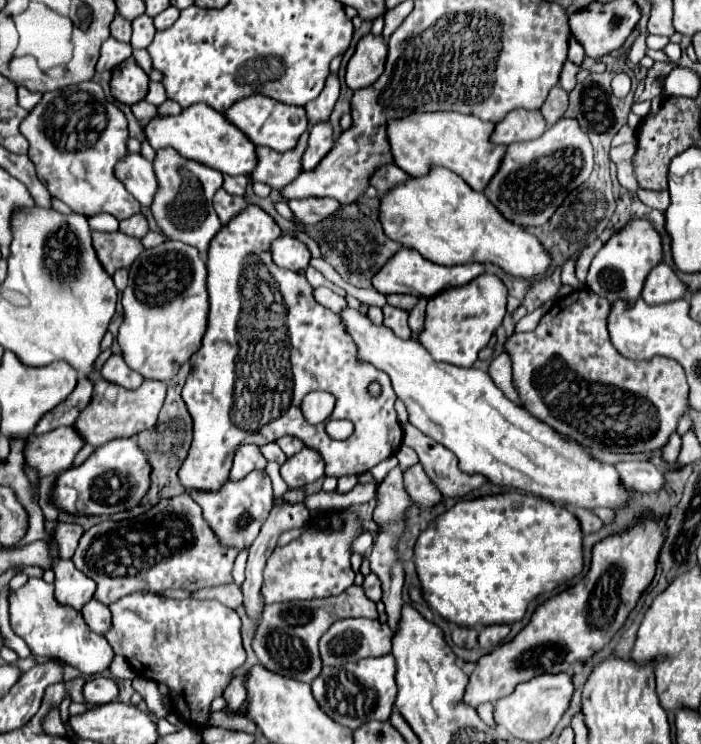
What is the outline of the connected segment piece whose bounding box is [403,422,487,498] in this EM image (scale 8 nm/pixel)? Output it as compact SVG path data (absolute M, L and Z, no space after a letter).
M409 422L403 426L403 444L417 452L425 474L431 478L443 498L465 496L487 482L485 476L461 472L451 450L431 440L429 436L423 436L423 432L419 432L419 428L411 426Z

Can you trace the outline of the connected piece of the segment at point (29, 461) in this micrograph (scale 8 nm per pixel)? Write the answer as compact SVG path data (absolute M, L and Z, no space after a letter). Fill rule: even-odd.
M55 428L41 436L31 434L23 448L25 466L33 468L39 478L65 472L71 468L83 446L83 438L75 432L75 428Z

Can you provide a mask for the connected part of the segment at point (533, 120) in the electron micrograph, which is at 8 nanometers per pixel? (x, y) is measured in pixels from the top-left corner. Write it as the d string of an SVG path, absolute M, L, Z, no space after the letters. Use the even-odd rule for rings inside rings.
M513 110L495 126L491 142L509 146L519 140L539 138L545 130L547 122L543 120L539 110Z

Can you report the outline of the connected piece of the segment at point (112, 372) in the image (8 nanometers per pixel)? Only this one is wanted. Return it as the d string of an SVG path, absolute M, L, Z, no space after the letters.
M113 354L101 368L101 376L113 384L119 384L123 388L137 388L145 380L139 376L139 372L133 372L133 368L127 368L123 354Z

